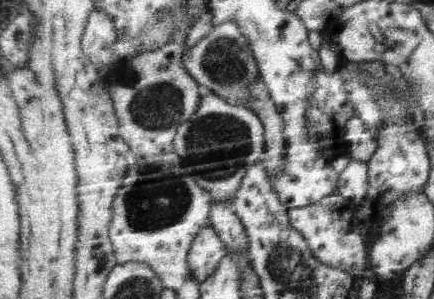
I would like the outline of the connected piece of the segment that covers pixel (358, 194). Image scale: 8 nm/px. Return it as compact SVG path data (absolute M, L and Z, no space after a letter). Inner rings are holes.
M353 159L341 174L338 193L352 198L357 206L363 204L370 190L369 162Z

